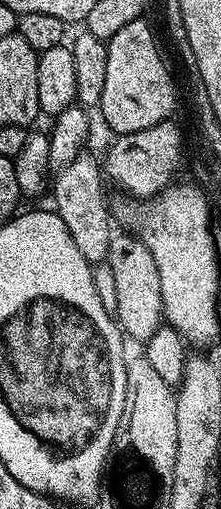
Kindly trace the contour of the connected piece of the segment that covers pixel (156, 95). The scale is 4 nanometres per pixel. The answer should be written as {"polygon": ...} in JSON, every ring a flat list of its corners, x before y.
{"polygon":[[145,17,132,20,132,24,124,24,116,36,106,42,108,52,108,73,104,80,104,96,100,113,108,125,114,129,115,135,128,132,140,132,140,128,152,128,152,124,160,124,171,117,174,110,174,82,170,79,170,70,158,51,158,42,154,39,154,30,146,23]]}

